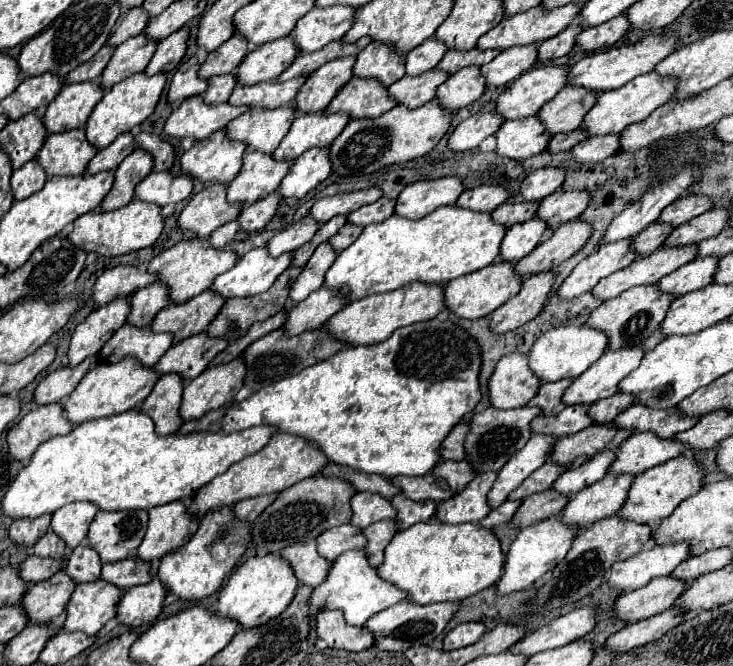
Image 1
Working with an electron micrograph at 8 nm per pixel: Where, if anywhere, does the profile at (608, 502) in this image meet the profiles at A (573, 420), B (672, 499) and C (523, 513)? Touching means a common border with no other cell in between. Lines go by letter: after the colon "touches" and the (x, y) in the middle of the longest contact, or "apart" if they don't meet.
A: apart
B: touches (627, 495)
C: touches (565, 505)

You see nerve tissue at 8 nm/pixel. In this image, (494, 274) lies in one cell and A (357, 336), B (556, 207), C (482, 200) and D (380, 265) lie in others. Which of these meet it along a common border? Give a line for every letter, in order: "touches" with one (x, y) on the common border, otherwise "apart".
A: touches (444, 298)
B: apart
C: apart
D: touches (472, 272)

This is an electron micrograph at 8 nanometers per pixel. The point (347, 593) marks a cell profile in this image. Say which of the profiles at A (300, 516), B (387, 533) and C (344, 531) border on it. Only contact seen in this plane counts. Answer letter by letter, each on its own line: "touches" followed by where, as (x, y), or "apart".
A: apart
B: touches (368, 559)
C: touches (347, 551)

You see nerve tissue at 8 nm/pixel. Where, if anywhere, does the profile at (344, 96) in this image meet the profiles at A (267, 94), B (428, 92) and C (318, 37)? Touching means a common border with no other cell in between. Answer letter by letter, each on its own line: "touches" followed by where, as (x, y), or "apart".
A: apart
B: touches (392, 96)
C: apart

